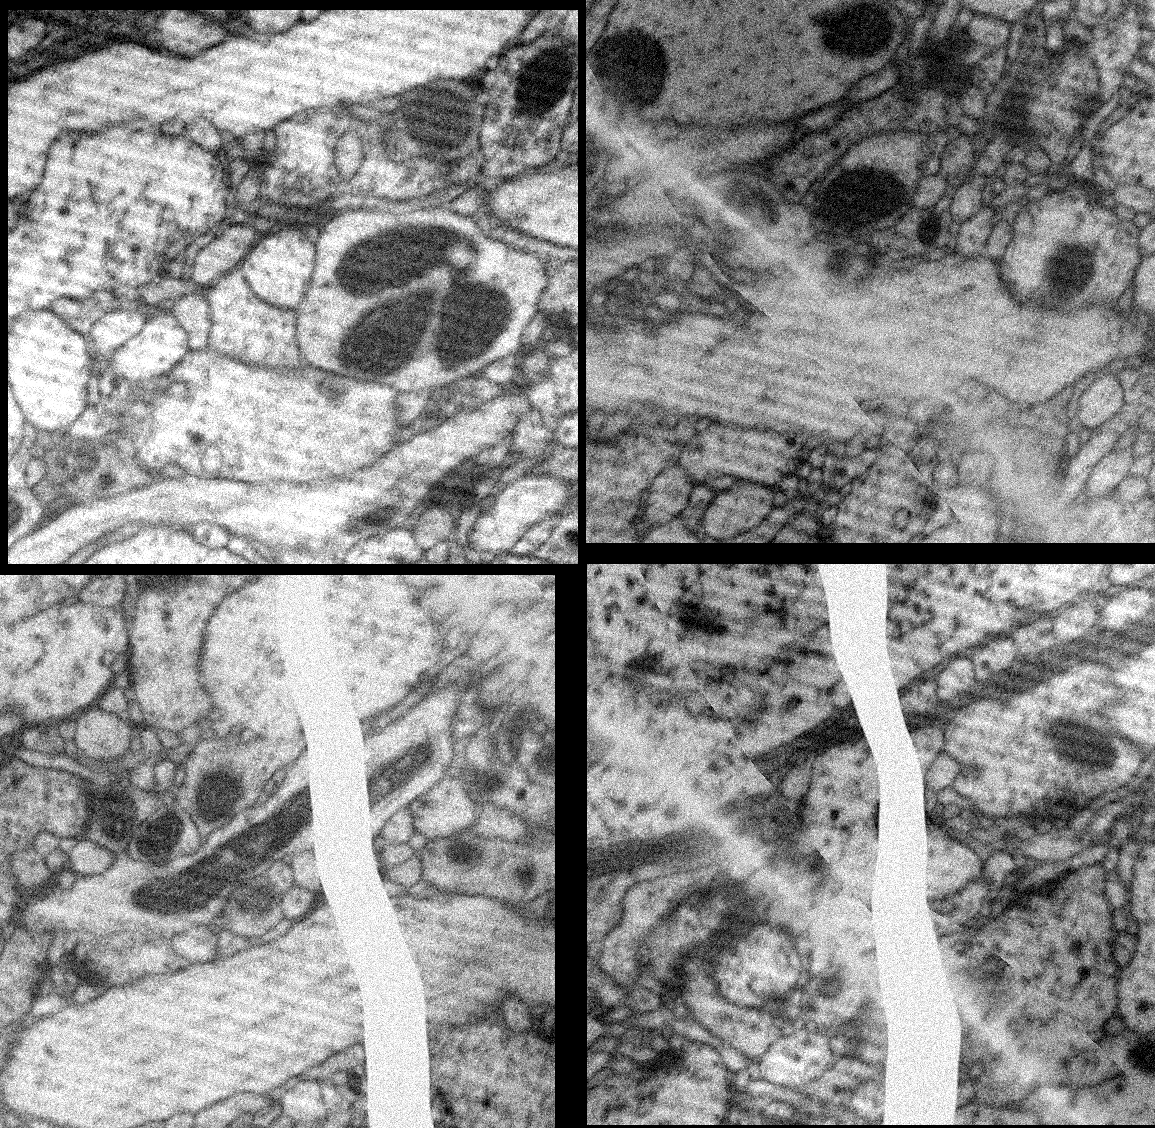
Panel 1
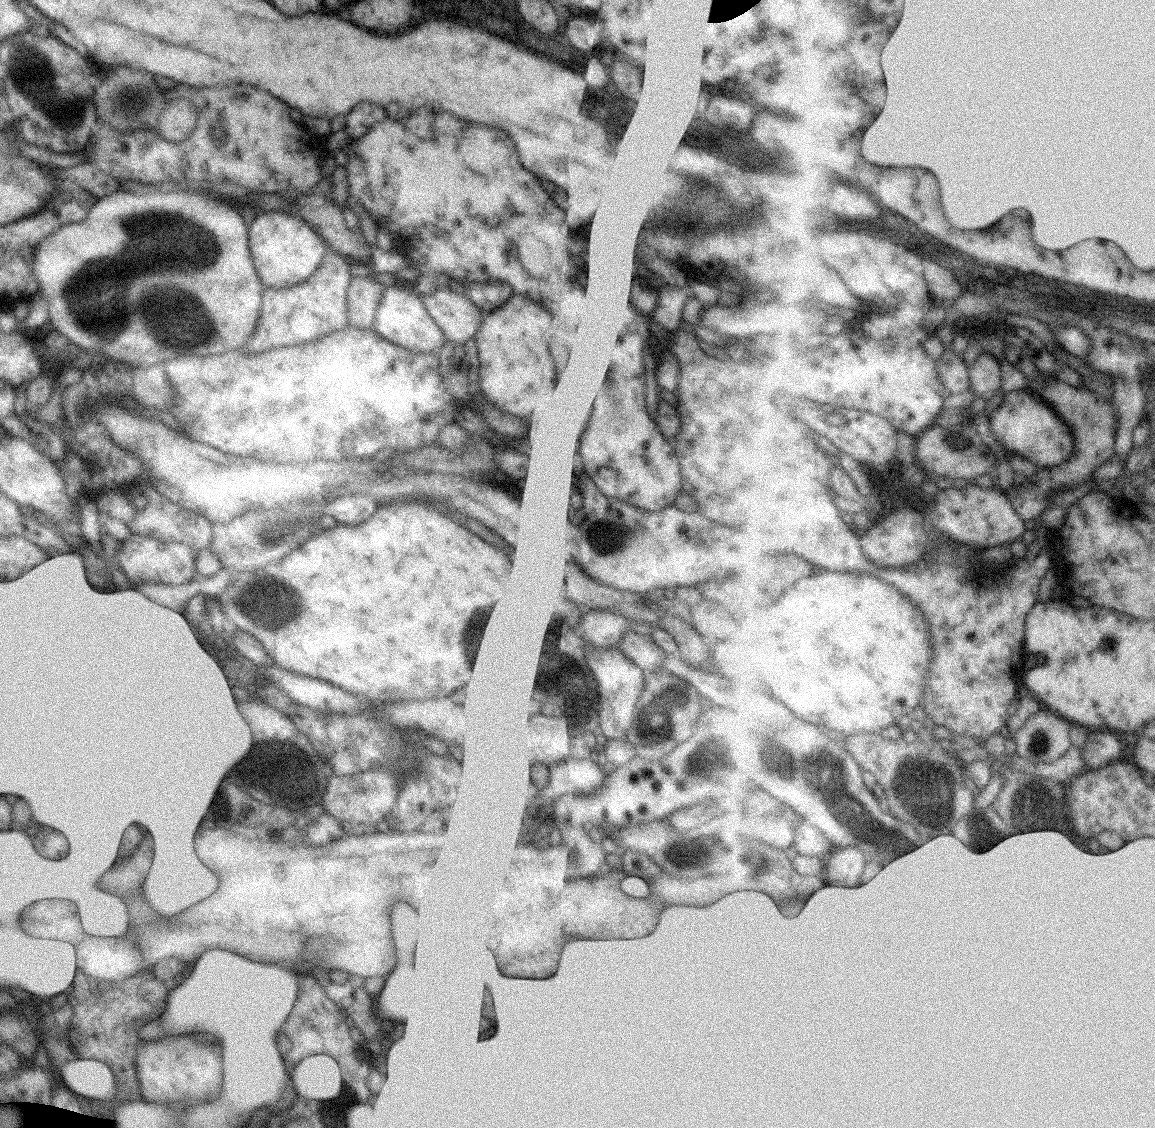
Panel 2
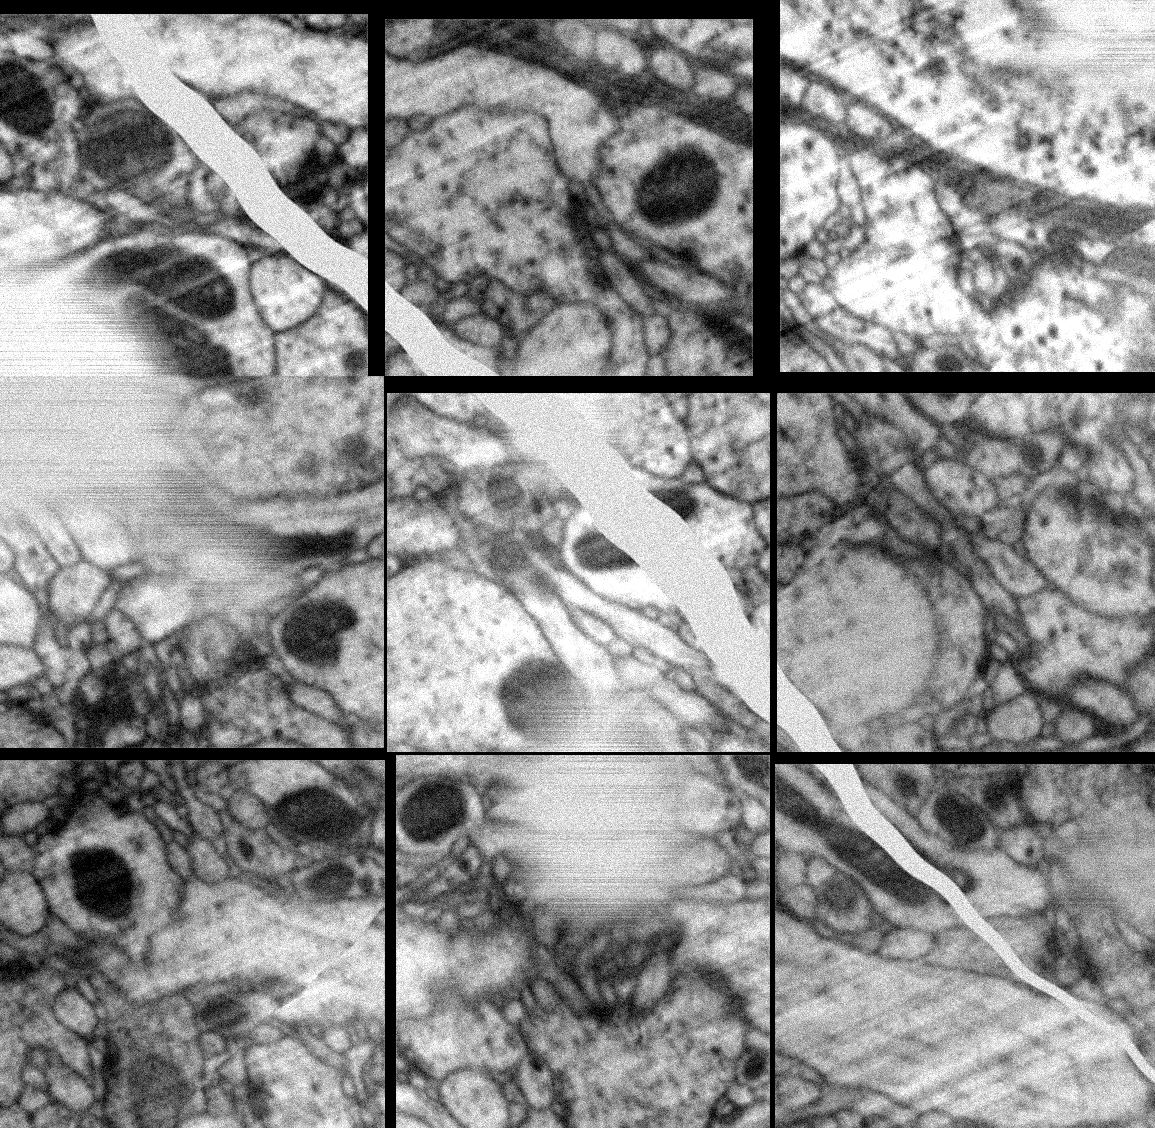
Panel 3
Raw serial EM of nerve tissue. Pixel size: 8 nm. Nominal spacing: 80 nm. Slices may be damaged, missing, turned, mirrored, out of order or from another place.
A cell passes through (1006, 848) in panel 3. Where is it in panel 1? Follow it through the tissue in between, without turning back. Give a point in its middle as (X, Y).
(90, 858)

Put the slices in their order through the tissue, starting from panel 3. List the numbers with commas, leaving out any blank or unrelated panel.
3, 1, 2

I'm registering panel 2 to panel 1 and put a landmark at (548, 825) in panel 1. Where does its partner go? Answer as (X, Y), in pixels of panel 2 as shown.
(657, 805)

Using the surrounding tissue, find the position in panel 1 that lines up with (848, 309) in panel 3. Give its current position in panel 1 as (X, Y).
(954, 885)

